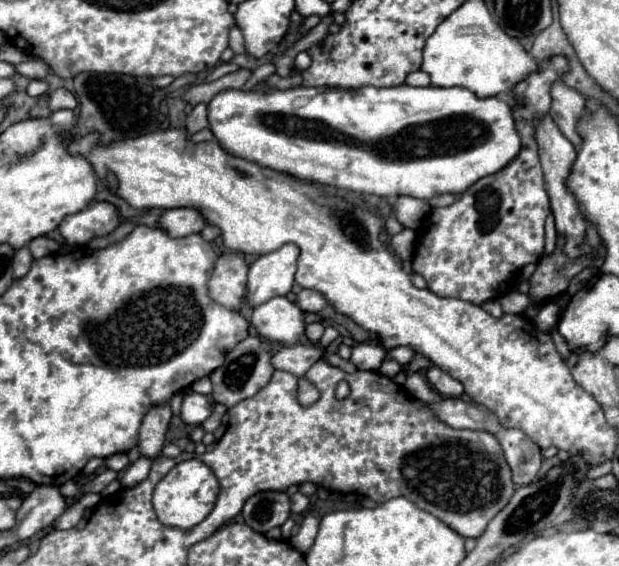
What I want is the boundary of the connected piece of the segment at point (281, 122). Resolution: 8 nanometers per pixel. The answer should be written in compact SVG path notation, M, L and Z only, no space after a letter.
M298 86L292 90L272 90L272 92L244 92L244 90L222 90L218 92L208 104L208 128L212 130L214 138L218 140L218 144L240 158L252 160L260 166L272 168L276 172L286 172L290 176L296 178L304 178L304 180L312 180L318 184L328 184L340 190L348 190L348 192L358 192L358 194L374 194L380 198L388 198L388 196L414 196L414 198L422 198L422 200L430 200L436 194L462 194L468 186L472 186L476 180L490 176L494 172L498 172L500 168L504 168L510 160L516 158L516 154L520 152L520 136L514 128L514 120L512 120L512 108L508 102L500 100L500 98L476 98L472 92L468 92L468 88L414 88L414 86L394 86L394 88L374 88L374 86L364 86L358 90L342 90L342 88L310 88L310 86Z

